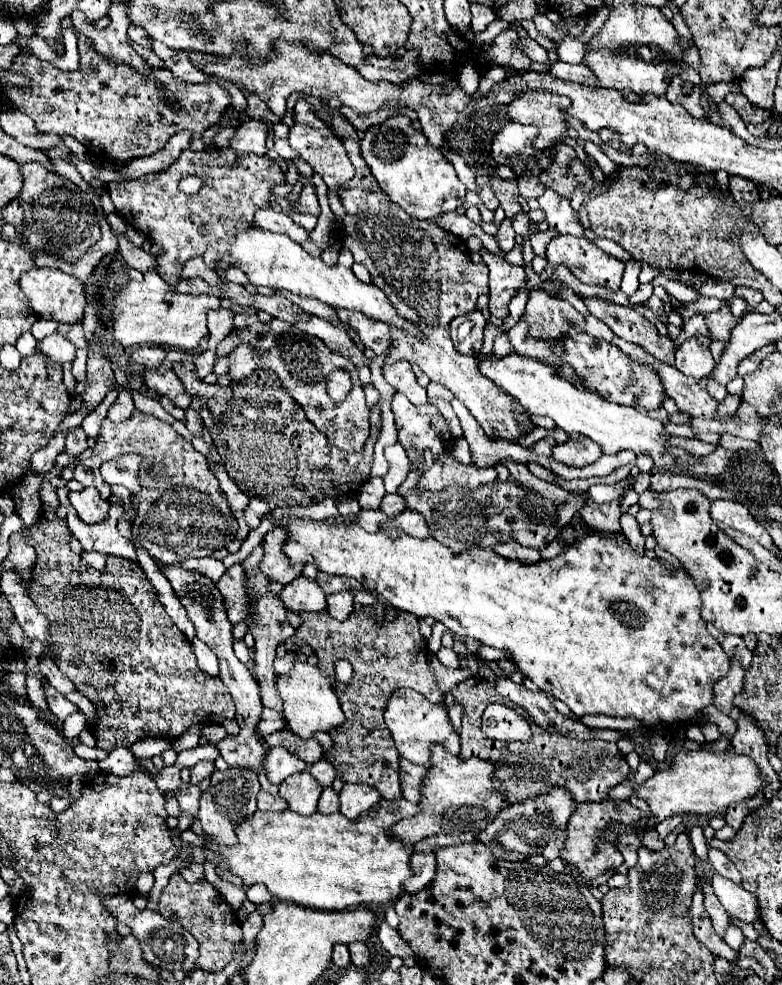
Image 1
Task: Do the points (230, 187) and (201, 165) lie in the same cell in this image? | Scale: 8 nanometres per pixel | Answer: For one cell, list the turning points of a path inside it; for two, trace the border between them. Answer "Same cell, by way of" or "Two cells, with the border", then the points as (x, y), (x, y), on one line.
Same cell, by way of (234, 176), (216, 172)

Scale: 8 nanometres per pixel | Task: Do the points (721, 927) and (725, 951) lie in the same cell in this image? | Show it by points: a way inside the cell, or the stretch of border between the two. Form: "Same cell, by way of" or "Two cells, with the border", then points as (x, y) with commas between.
Two cells, with the border (700, 882), (700, 887), (702, 887), (704, 892), (705, 910), (707, 911), (709, 918), (711, 919), (715, 932), (722, 939), (724, 939)

